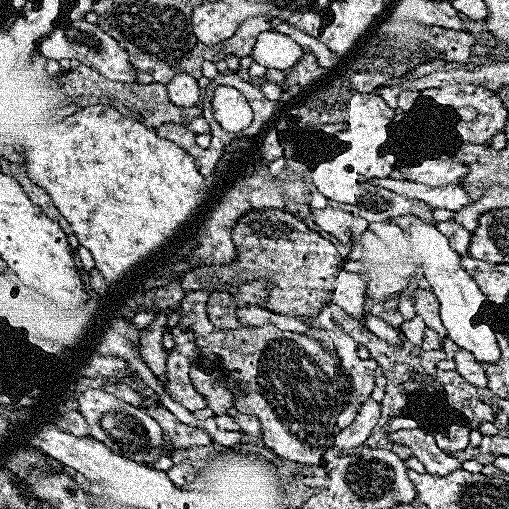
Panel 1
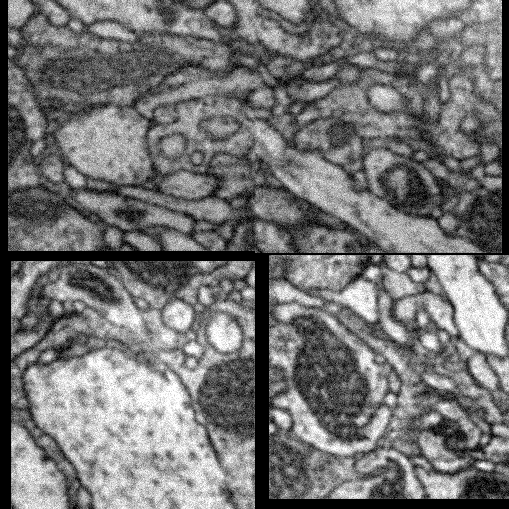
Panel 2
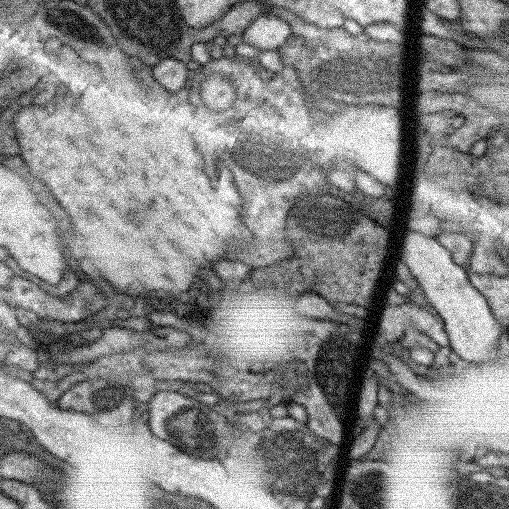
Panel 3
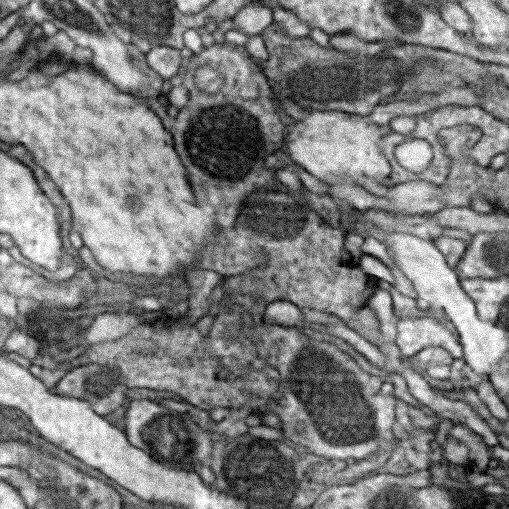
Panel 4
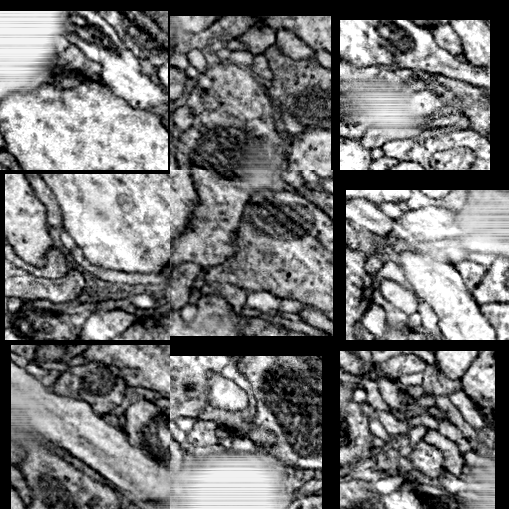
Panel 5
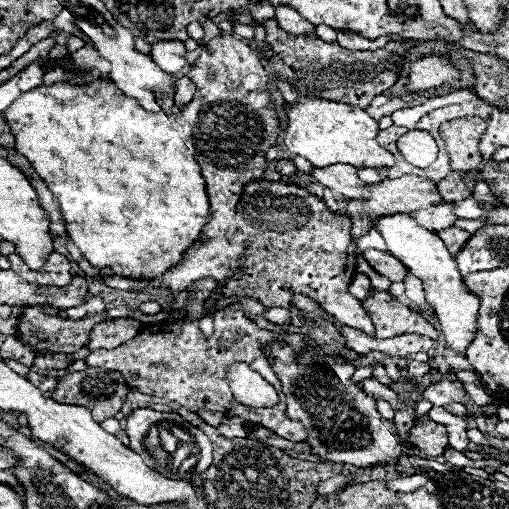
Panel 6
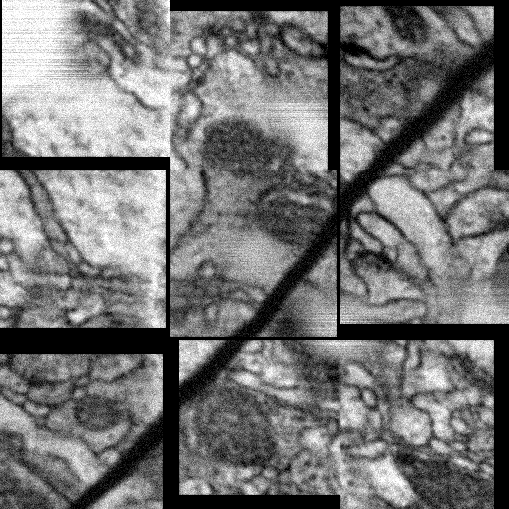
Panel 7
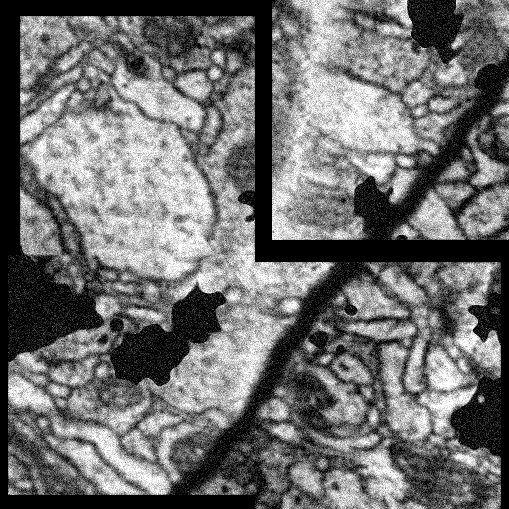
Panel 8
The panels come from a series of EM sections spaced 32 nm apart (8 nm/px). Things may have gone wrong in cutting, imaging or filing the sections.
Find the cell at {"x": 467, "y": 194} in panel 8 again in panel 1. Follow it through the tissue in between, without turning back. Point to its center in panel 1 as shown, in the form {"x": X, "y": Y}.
{"x": 460, "y": 240}

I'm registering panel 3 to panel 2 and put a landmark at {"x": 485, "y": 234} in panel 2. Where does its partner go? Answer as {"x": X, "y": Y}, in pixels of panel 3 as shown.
{"x": 268, "y": 476}

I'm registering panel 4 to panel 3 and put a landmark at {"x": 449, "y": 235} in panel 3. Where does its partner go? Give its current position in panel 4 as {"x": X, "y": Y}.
{"x": 445, "y": 241}

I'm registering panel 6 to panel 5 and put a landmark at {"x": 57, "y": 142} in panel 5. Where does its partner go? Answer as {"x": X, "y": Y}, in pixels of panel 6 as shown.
{"x": 69, "y": 143}

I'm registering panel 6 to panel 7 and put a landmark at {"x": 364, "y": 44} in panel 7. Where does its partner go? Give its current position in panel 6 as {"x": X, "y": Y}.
{"x": 357, "y": 27}

